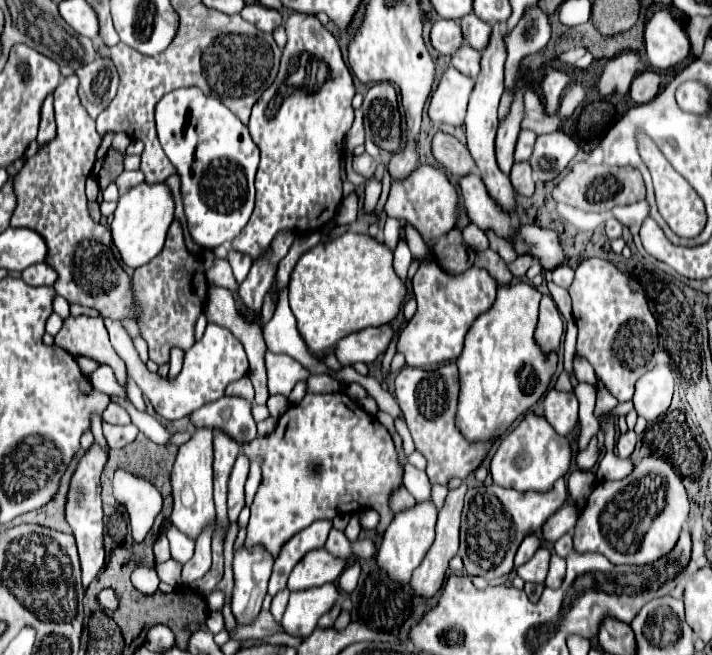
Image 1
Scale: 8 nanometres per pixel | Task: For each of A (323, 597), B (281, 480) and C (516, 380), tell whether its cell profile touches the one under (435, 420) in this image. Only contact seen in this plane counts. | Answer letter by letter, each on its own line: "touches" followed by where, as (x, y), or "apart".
A: apart
B: apart
C: touches (456, 409)

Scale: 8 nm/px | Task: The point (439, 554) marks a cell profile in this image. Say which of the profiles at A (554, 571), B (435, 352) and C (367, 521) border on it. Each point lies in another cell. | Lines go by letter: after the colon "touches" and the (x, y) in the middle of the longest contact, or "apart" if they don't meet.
A: apart
B: apart
C: apart

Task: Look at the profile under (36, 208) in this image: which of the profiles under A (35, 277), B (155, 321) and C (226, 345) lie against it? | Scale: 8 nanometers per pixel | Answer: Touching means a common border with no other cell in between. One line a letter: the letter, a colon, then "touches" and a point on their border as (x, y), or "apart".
A: touches (54, 270)
B: touches (132, 298)
C: touches (112, 319)

